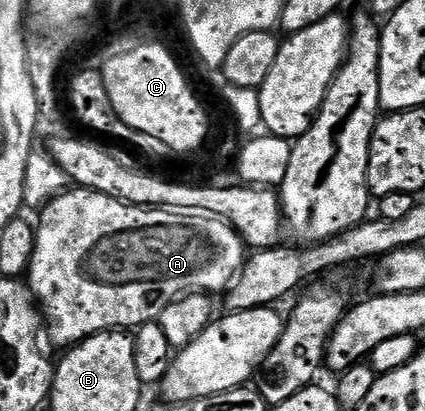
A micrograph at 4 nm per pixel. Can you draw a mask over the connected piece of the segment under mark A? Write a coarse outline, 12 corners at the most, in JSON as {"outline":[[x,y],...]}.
{"outline":[[75,186],[25,280],[55,346],[226,293],[228,220]]}

